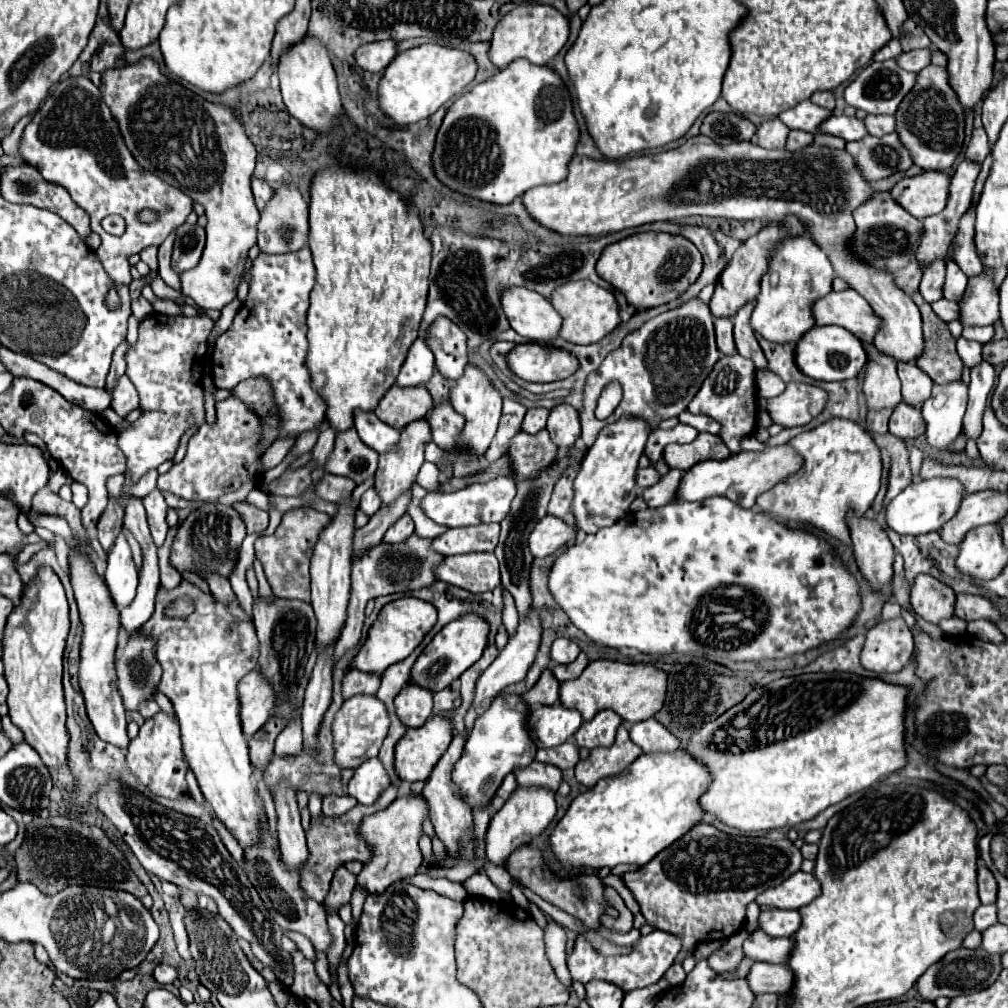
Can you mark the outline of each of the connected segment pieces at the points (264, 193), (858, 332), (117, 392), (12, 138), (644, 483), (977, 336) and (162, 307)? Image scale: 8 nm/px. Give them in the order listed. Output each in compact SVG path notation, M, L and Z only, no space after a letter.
M254 177L252 179L252 193L254 193L254 199L256 199L256 207L262 211L262 207L270 201L270 197L272 197L274 191L270 189L270 185L266 181Z
M854 289L830 291L812 305L816 325L838 325L854 333L860 341L872 341L880 319L874 315L870 303Z
M122 375L120 381L116 383L114 387L114 393L112 393L112 405L110 405L120 417L128 415L130 411L138 409L138 391L136 387L132 385L132 381Z
M30 113L30 115L26 115L26 117L22 117L16 125L14 125L14 129L2 139L2 147L4 147L4 153L8 153L8 155L14 155L14 151L18 151L18 139L20 139L20 135L22 135L22 131L24 131L24 127L32 121L32 115L35 113Z
M650 465L650 467L646 467L646 469L638 469L636 483L638 483L640 489L648 489L648 487L652 487L654 483L658 483L660 477L662 477L662 475L660 475L660 473Z
M984 325L984 327L964 327L962 337L978 341L978 343L990 343L990 339L994 337L994 327L992 325Z
M149 285L142 289L141 295L152 304L155 312L170 316L182 315L180 305L171 300L158 299Z

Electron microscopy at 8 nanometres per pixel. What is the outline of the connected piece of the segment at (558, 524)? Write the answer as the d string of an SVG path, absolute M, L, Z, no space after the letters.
M546 515L540 519L530 535L530 551L534 557L546 557L564 547L566 543L572 543L578 535L576 527L566 525L562 519L554 515Z

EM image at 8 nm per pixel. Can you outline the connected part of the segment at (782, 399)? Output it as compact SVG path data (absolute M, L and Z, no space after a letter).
M786 383L784 393L774 399L768 399L766 411L772 423L782 427L796 427L810 423L828 401L828 393L824 389L806 385L806 383Z

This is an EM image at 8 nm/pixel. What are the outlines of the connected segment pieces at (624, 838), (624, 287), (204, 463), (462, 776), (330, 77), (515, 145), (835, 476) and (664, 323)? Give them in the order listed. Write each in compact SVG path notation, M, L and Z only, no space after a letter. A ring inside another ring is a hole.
M676 749L672 753L644 753L626 771L600 779L596 787L588 789L572 801L570 809L558 821L550 835L552 851L564 865L602 869L616 867L620 863L636 863L642 867L650 859L654 859L662 849L686 835L690 827L702 823L704 809L698 801L710 787L710 779L712 775L706 765L692 757L686 749Z
M648 231L608 245L596 263L596 271L604 281L624 293L630 305L642 311L678 299L700 277L702 255L682 235Z
M226 397L216 403L216 423L208 425L204 423L190 439L186 457L180 463L174 463L172 469L158 477L158 489L178 495L186 501L218 501L224 493L240 489L246 481L256 479L256 487L264 493L272 493L278 497L300 497L306 487L312 483L312 471L314 463L308 463L306 467L286 471L282 477L274 479L272 483L264 483L264 471L262 461L258 453L260 445L260 425L262 421L258 415L246 405L242 399Z
M504 695L494 699L490 709L476 719L474 729L470 731L464 745L464 753L452 771L454 785L458 787L462 799L470 805L470 809L488 809L504 777L516 767L528 767L534 761L536 745L526 727L526 719L528 707L518 695Z
M306 35L302 41L294 43L286 53L282 53L278 61L278 75L280 75L280 89L284 103L298 121L306 123L306 127L314 131L328 133L330 127L338 121L342 113L342 103L340 103L340 93L338 93L338 83L336 83L336 73L332 69L328 51L324 43L316 37Z
M518 59L484 83L478 83L472 91L460 95L448 109L432 155L434 173L454 191L506 205L532 187L560 183L568 175L568 163L576 151L578 139L580 129L574 117L572 95L562 77L546 65L540 67L528 59Z
M832 417L826 423L796 435L790 445L804 457L804 467L770 491L758 495L756 507L776 515L784 523L810 523L812 527L850 543L846 513L850 509L856 515L866 513L880 489L882 459L878 445L860 423L844 417Z
M692 299L646 321L638 331L626 335L622 345L608 353L602 365L588 375L584 387L584 409L580 413L582 441L586 443L586 447L590 447L598 433L610 421L616 421L622 415L642 417L650 423L650 427L658 427L664 419L678 417L682 411L686 411L688 403L694 399L718 359L720 351L714 339L714 317L710 315L710 309L704 301ZM610 381L620 381L624 397L606 421L598 421L594 417L596 401L604 385Z

